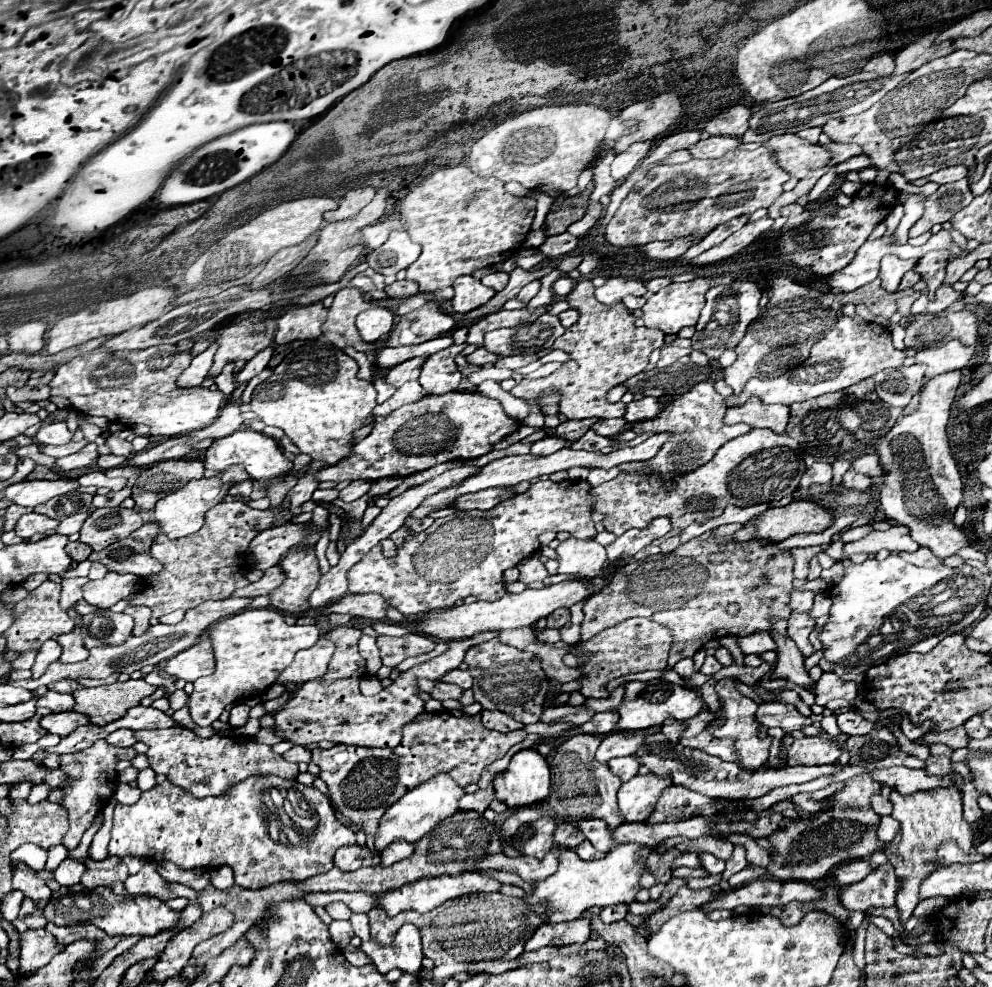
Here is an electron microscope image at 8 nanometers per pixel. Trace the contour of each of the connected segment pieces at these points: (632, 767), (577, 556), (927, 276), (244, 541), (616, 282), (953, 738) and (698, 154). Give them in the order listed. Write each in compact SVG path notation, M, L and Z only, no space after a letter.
M633 756L609 760L607 766L609 766L609 770L611 770L615 776L619 776L621 782L627 782L627 780L631 780L633 776L637 776L637 770L639 770L639 762L637 762Z
M569 538L557 546L557 554L559 554L559 574L593 578L601 574L607 562L605 548L595 540Z
M935 250L935 252L927 252L915 264L915 270L921 274L921 280L929 288L929 300L935 298L935 290L943 284L945 268L947 268L949 258L951 258L951 252L949 250Z
M221 502L215 508L211 508L207 512L205 518L205 526L191 536L183 536L177 540L171 540L164 533L160 533L160 540L154 541L152 549L150 549L151 556L155 556L155 560L159 560L163 564L163 570L143 578L141 590L135 592L135 596L131 598L131 606L147 606L153 610L153 616L159 618L163 614L169 614L173 610L191 610L195 606L199 606L205 600L223 600L229 598L237 588L243 588L249 584L247 580L247 548L249 542L265 528L271 528L275 522L273 512L261 512L255 508L249 508L243 502Z
M611 276L603 286L595 290L595 298L603 304L615 304L617 300L625 298L627 294L633 296L643 296L647 292L643 280L635 278L621 278L621 276Z
M965 726L953 728L953 730L945 730L945 732L929 732L925 734L921 740L917 740L917 744L945 744L949 748L967 748L969 744L969 736L965 732Z
M709 136L699 140L697 144L689 146L687 150L691 152L693 158L719 158L729 150L735 150L739 146L737 138L727 138L727 136Z

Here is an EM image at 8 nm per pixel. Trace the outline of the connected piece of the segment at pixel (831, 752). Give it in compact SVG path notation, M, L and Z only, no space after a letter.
M799 738L793 742L787 764L799 766L799 764L833 764L839 758L839 748L833 740L823 738Z

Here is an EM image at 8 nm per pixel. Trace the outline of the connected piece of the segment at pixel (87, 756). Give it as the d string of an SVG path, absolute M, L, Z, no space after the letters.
M97 740L91 748L77 752L77 754L67 754L67 756L55 756L51 754L45 760L47 768L55 768L55 770L63 770L67 774L67 782L63 786L63 808L69 814L69 830L63 836L63 846L67 850L77 848L77 844L81 842L83 832L89 828L89 824L93 822L93 818L97 814L103 812L103 808L107 806L107 802L111 800L111 796L115 794L115 788L119 784L119 774L115 770L119 760L131 760L137 754L135 748L119 748L119 746L111 746L105 740Z

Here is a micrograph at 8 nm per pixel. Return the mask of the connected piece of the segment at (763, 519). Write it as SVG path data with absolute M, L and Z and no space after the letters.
M793 500L791 504L783 508L769 508L755 520L757 538L781 542L795 534L807 534L807 532L823 532L827 530L835 518L833 512L815 504L815 502L803 502Z

